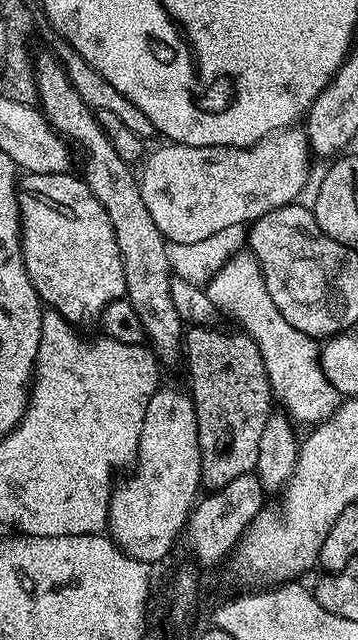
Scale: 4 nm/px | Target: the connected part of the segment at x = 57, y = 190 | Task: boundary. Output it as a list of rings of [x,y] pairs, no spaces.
[[[28,173],[20,176],[17,184],[17,200],[21,206],[21,248],[23,249],[23,261],[27,265],[27,277],[31,285],[36,289],[38,297],[46,308],[58,311],[65,320],[74,325],[89,323],[100,320],[101,310],[111,301],[122,298],[125,293],[125,278],[123,277],[123,261],[119,253],[119,245],[115,241],[115,233],[111,229],[111,221],[107,221],[107,209],[95,201],[95,193],[86,185],[84,178],[73,176],[73,173],[62,173],[59,175],[48,175],[39,173],[31,175]]]

